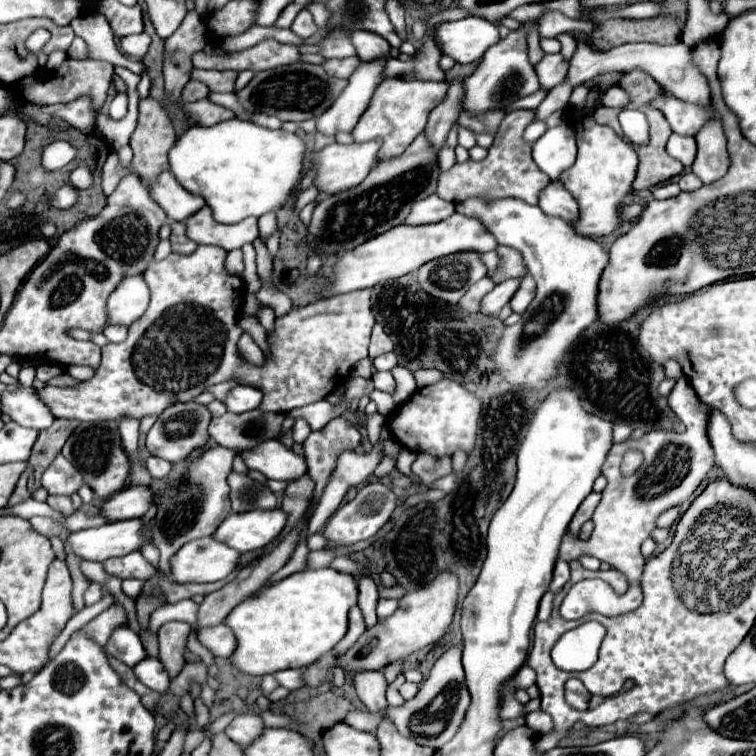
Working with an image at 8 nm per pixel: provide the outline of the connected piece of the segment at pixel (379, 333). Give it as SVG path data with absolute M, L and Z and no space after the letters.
M374 325L374 331L372 331L372 339L370 339L370 359L376 359L378 355L382 355L382 353L388 353L388 351L392 351L392 341L390 341L390 337L384 333L384 329L382 329L382 325Z

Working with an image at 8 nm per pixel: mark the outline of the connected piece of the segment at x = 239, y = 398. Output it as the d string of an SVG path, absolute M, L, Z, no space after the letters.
M238 385L228 391L228 395L222 403L226 405L226 409L230 413L246 413L246 411L256 409L260 405L260 401L262 401L262 393L258 389Z

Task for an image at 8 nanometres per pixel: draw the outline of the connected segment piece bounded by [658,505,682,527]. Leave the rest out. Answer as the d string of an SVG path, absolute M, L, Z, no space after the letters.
M678 505L678 507L674 507L674 509L668 509L666 513L662 513L662 515L660 515L658 525L660 525L660 527L668 527L668 525L672 525L674 521L678 521L678 519L680 519L680 513L682 513L682 511L680 511L680 505Z

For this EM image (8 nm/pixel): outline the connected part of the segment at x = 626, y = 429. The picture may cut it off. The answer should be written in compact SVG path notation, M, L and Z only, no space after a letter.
M614 423L613 425L613 443L620 443L620 439L626 440L632 434L632 427L629 423Z

